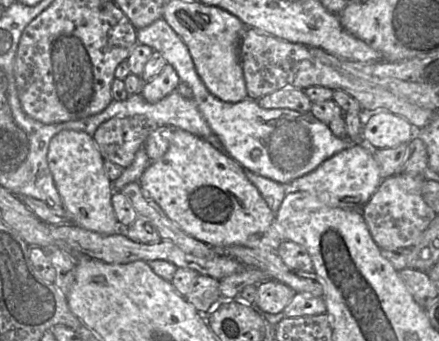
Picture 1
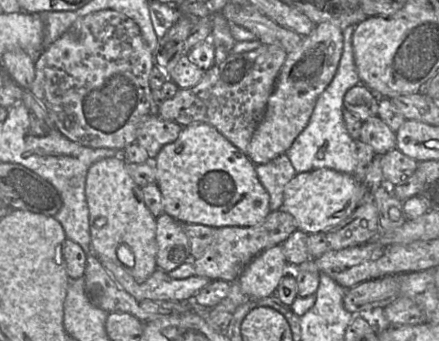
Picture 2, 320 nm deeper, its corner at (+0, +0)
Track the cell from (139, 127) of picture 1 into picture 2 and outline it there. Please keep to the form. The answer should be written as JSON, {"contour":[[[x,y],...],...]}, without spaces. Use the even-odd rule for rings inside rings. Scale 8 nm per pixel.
{"contour":[[[261,45],[247,53],[229,54],[207,70],[196,86],[179,89],[172,98],[161,103],[156,114],[182,127],[207,123],[246,154],[287,56],[288,53],[276,45]]]}

